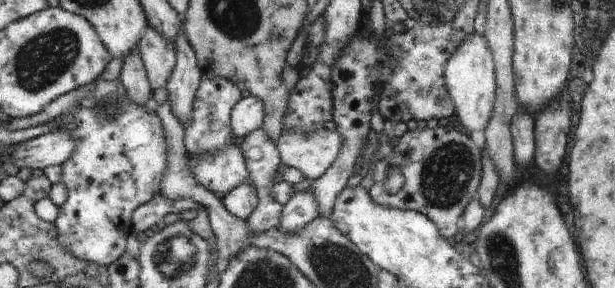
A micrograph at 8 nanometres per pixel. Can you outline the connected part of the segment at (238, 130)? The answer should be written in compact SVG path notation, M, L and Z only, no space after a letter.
M250 95L242 98L233 106L230 118L232 136L241 141L245 136L262 128L265 120L265 106L263 102Z

